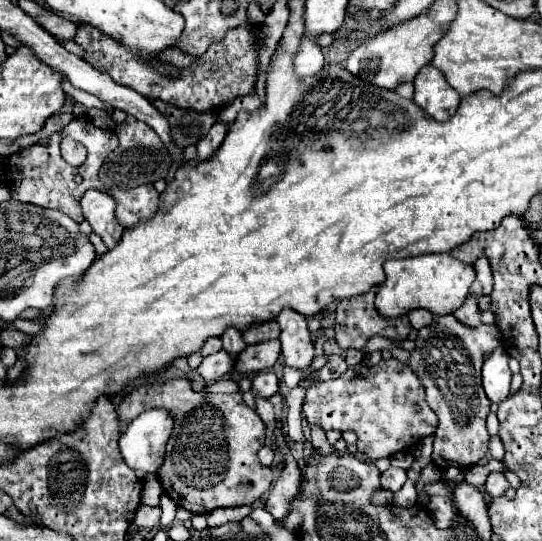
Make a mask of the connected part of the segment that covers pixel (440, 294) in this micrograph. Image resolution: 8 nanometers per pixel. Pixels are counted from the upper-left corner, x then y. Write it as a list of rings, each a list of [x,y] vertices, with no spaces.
[[[419,255],[409,259],[389,259],[385,263],[385,283],[379,287],[375,307],[381,317],[401,317],[413,309],[427,309],[433,315],[453,315],[467,299],[475,279],[475,269],[453,255]]]

